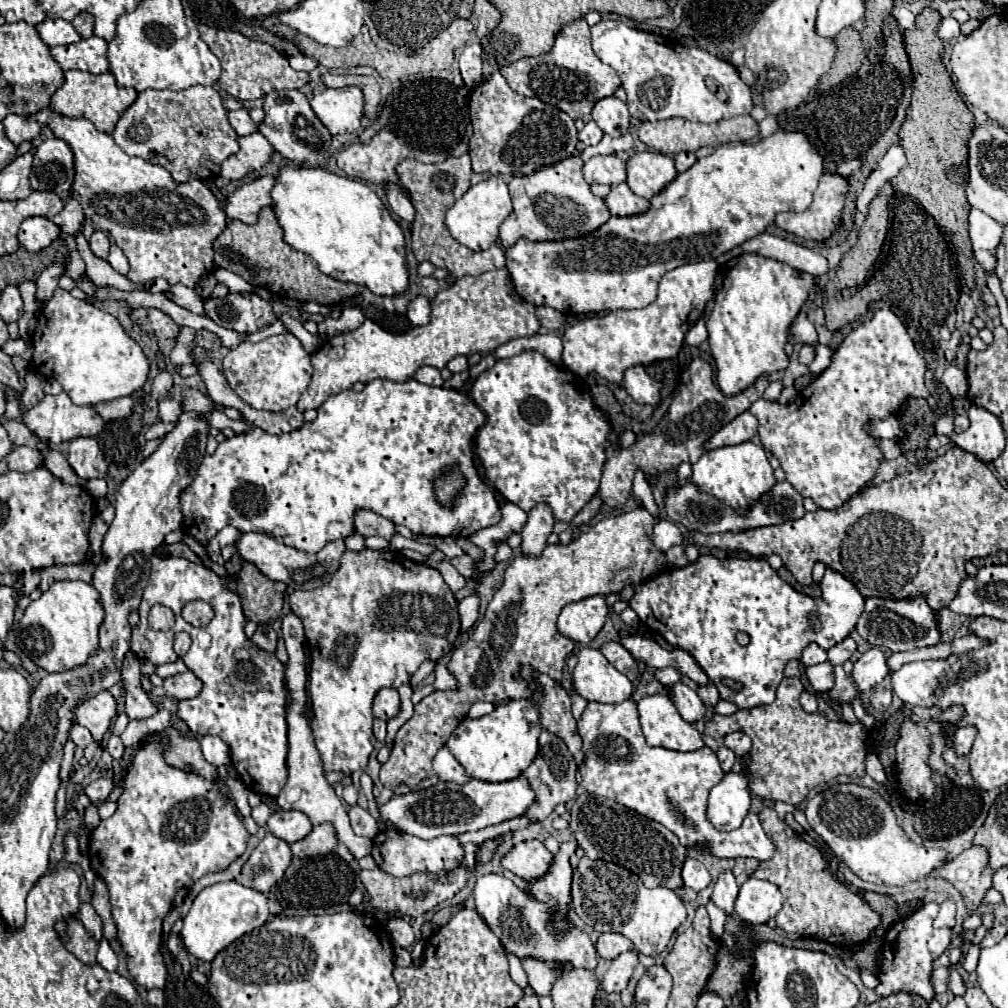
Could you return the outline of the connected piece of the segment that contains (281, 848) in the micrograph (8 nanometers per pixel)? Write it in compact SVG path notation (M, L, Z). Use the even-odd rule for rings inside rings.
M267 832L267 836L253 850L251 858L243 866L237 882L259 892L269 892L269 888L285 874L291 864L291 848L285 840Z

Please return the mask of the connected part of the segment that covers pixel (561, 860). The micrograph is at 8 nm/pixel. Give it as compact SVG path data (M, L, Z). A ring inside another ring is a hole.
M575 840L561 844L559 852L553 858L551 872L531 884L529 892L533 898L549 902L551 908L567 912L567 904L571 902L569 888L571 888L571 872L573 872L571 864L569 864L569 856L575 854L575 850L577 850Z

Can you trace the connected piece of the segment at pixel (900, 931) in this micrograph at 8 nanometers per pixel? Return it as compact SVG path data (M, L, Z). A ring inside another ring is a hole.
M937 902L923 904L917 912L907 916L905 920L893 924L887 932L887 938L883 942L883 950L879 954L879 986L875 994L879 996L891 996L897 992L917 994L925 1000L933 1000L935 992L929 984L929 976L933 970L933 960L937 960L947 946L951 944L951 928L935 928L933 920L939 912Z

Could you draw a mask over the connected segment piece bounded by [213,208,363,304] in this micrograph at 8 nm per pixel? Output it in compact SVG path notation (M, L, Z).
M261 208L255 224L243 224L241 220L231 220L225 230L213 242L215 266L231 270L253 286L263 286L269 292L281 298L293 298L299 302L321 302L321 304L337 304L363 288L349 282L339 282L319 270L315 260L303 252L293 250L287 242L283 242L283 232L275 220L271 208Z

